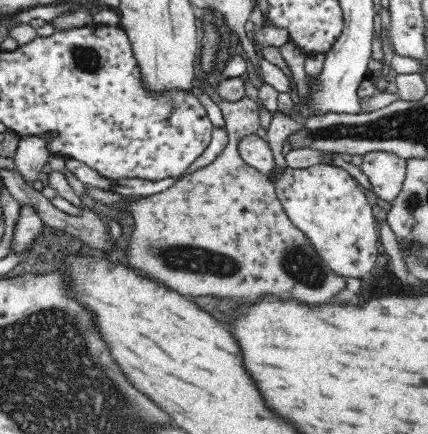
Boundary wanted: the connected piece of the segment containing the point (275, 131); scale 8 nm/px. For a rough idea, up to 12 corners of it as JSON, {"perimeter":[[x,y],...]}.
{"perimeter":[[276,111],[268,128],[274,157],[269,179],[282,176],[288,164],[282,154],[285,140],[302,123]]}

